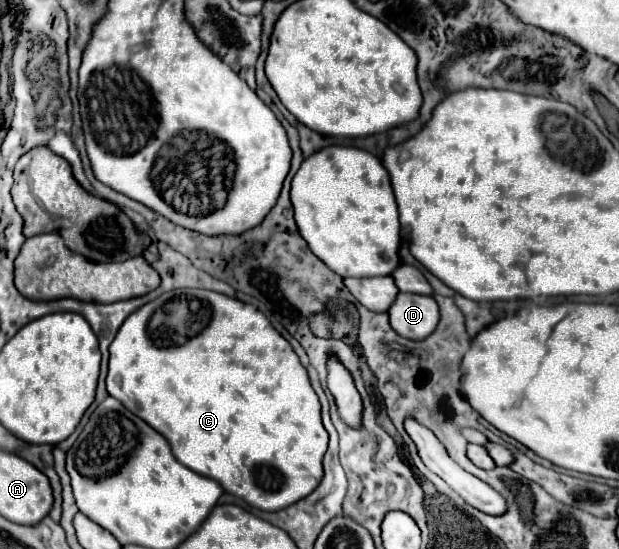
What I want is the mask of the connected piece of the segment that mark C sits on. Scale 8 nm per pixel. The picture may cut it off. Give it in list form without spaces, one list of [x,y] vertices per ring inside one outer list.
[[[175,289],[169,291],[155,301],[143,305],[135,313],[131,313],[121,329],[117,331],[113,343],[109,345],[109,373],[107,373],[107,391],[111,397],[119,399],[131,413],[141,417],[145,423],[149,423],[157,433],[161,433],[169,445],[173,455],[191,471],[197,471],[205,477],[217,479],[217,483],[247,501],[249,505],[263,509],[263,511],[279,511],[283,507],[289,507],[309,495],[323,479],[323,455],[327,451],[327,431],[321,423],[321,405],[319,397],[313,391],[307,371],[301,365],[299,357],[295,355],[293,347],[273,329],[269,319],[255,309],[253,305],[247,305],[243,301],[237,301],[233,297],[207,291],[207,289]]]

